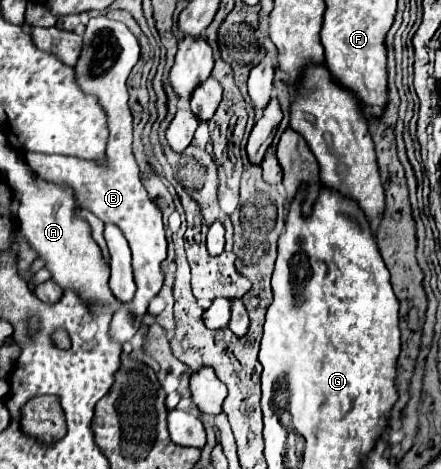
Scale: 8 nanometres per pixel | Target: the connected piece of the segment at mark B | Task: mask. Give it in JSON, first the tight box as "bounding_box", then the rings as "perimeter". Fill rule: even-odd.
{"bounding_box":[25,17,167,317],"perimeter":[[[91,17],[83,33],[83,51],[75,65],[75,79],[83,93],[97,97],[99,105],[107,115],[109,139],[105,149],[105,161],[97,163],[79,157],[45,153],[25,153],[25,161],[41,179],[73,189],[75,203],[79,207],[89,209],[103,223],[113,223],[123,231],[133,253],[133,275],[137,283],[137,293],[129,301],[129,311],[137,313],[137,317],[143,317],[147,313],[149,301],[159,293],[163,285],[161,261],[167,257],[167,239],[161,221],[161,211],[149,199],[139,179],[139,167],[131,151],[133,115],[131,109],[127,111],[127,77],[139,61],[139,53],[139,41],[125,23],[113,21],[109,17]]]}

